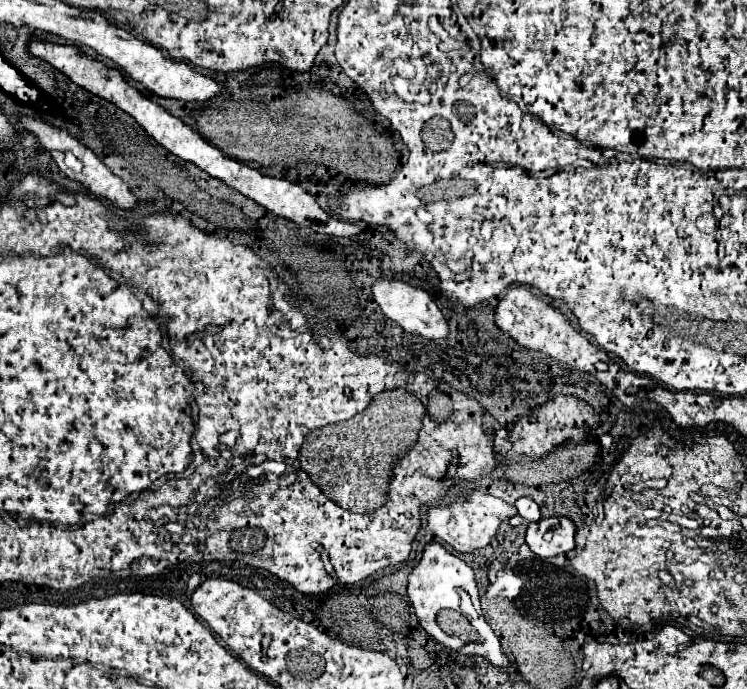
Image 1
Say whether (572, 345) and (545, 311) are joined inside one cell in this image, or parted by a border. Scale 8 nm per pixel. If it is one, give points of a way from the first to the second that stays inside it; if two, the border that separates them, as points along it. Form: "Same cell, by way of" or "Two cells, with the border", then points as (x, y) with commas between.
Same cell, by way of (572, 337)

